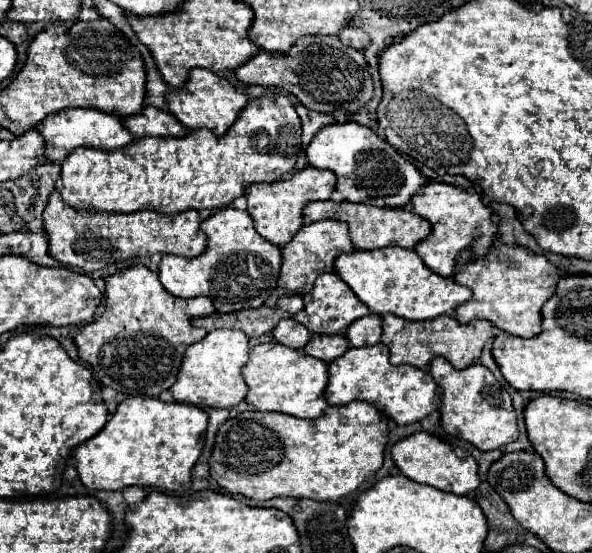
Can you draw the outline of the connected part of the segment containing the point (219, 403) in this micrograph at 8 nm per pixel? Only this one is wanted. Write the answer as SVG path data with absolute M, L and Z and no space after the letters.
M214 329L202 341L192 343L182 359L176 383L170 387L180 403L206 405L218 409L232 409L246 397L246 383L242 379L242 365L248 361L248 337L236 329Z

